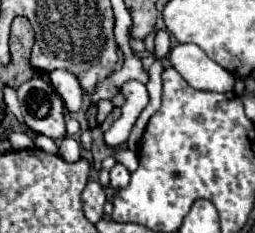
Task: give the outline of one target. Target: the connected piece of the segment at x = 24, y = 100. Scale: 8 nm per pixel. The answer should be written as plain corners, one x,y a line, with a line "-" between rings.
33,77
25,81
17,89
17,97
29,129
53,139
61,139
65,135
63,101
45,79

